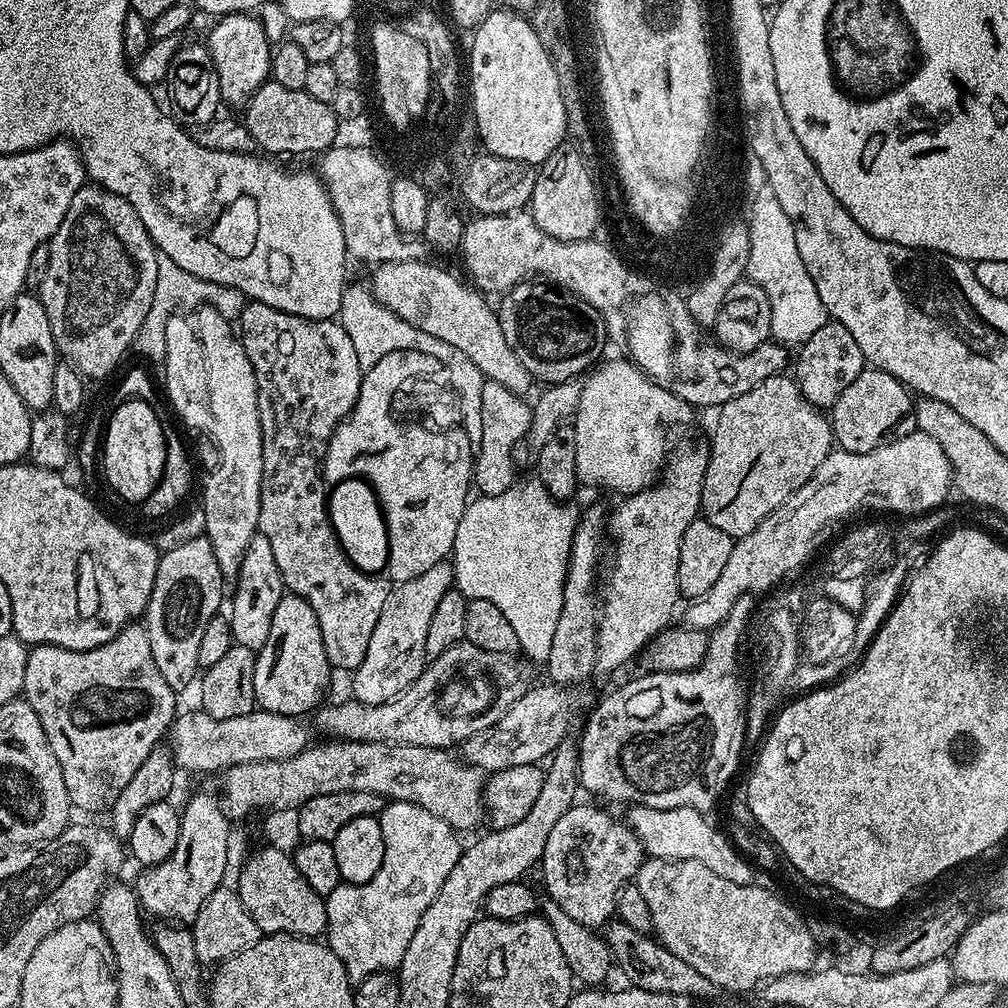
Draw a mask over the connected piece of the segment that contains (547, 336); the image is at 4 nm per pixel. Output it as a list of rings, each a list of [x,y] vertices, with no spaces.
[[[523,282],[503,293],[504,301],[498,304],[502,334],[510,350],[518,354],[522,366],[537,381],[544,380],[549,385],[577,379],[579,372],[587,373],[601,359],[608,340],[603,319],[594,306],[579,297],[571,294],[560,297],[561,293],[551,292],[547,283],[538,283],[542,284],[534,285],[529,292],[528,284]]]

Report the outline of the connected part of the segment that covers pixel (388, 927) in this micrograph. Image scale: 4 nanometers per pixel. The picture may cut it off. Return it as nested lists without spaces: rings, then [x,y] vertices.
[[[401,800],[385,803],[378,819],[384,835],[384,857],[378,874],[365,884],[342,882],[326,897],[326,943],[338,954],[353,982],[375,972],[399,969],[426,906],[442,890],[442,882],[454,870],[462,851],[461,837],[454,829],[417,804]]]

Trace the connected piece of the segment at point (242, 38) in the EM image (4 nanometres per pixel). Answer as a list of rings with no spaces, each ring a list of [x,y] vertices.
[[[252,14],[221,16],[215,21],[206,47],[218,70],[220,99],[237,110],[243,109],[248,100],[269,79],[272,71],[273,45],[269,43],[259,19]]]

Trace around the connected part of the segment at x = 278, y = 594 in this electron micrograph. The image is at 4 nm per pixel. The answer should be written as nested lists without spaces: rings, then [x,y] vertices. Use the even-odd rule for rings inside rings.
[[[259,534],[250,538],[250,546],[242,558],[234,587],[236,589],[233,592],[231,589],[230,592],[232,612],[227,613],[228,624],[232,627],[232,639],[257,653],[262,646],[266,646],[266,638],[270,638],[270,622],[274,622],[274,610],[278,610],[278,602],[286,594],[278,562],[274,562],[270,538]]]

